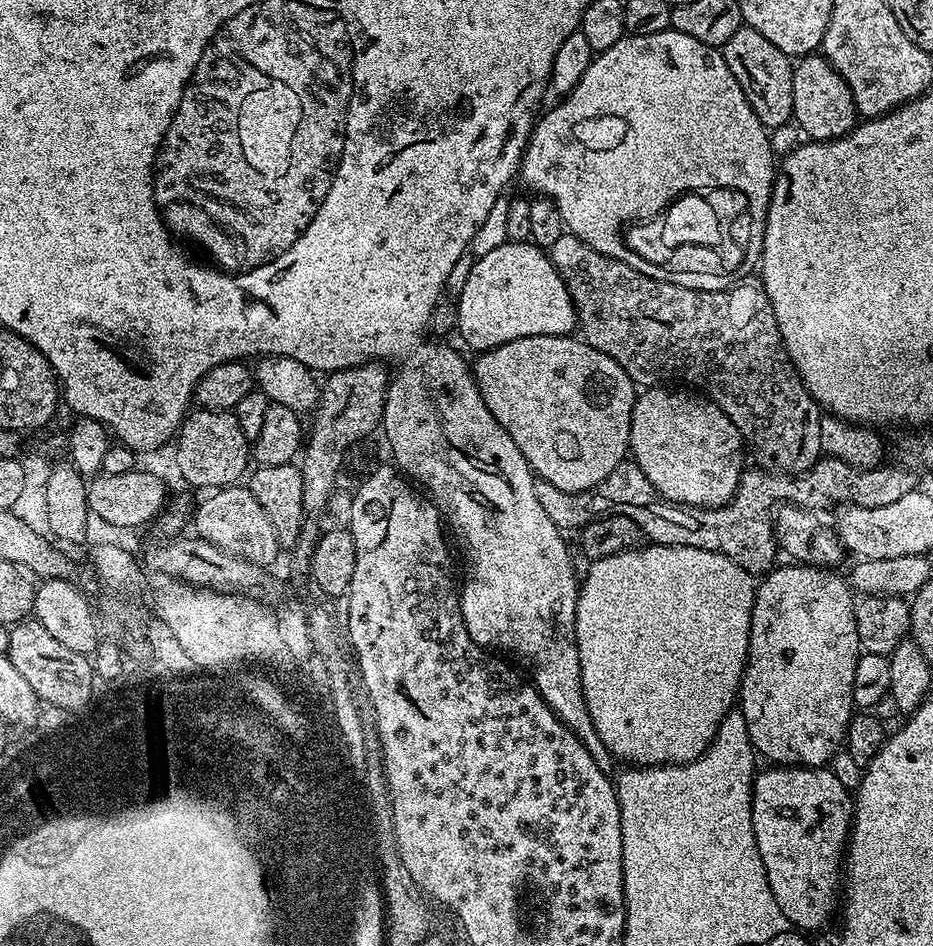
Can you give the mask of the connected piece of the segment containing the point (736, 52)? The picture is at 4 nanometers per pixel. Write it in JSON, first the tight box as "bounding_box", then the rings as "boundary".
{"bounding_box":[722,26,794,130],"boundary":[[[742,26],[730,42],[726,42],[722,49],[726,66],[730,66],[730,74],[738,78],[738,86],[742,86],[742,94],[750,102],[754,114],[769,130],[780,128],[784,123],[792,120],[794,106],[794,90],[792,89],[793,61],[774,42],[762,38],[758,30]]]}

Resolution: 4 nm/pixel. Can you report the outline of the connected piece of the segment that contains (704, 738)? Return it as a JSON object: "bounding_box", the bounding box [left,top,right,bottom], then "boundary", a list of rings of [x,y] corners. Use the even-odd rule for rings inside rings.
{"bounding_box":[576,543,757,766],"boundary":[[[649,543],[647,546],[640,546],[633,551],[622,551],[610,557],[602,557],[600,560],[591,561],[587,566],[588,573],[583,573],[582,583],[576,593],[576,645],[578,646],[578,658],[580,659],[580,673],[582,674],[582,694],[586,698],[586,710],[590,710],[590,718],[594,722],[594,730],[598,738],[608,747],[617,761],[628,760],[632,766],[651,766],[654,764],[687,764],[690,760],[697,760],[699,756],[709,748],[716,738],[716,732],[724,721],[727,712],[733,711],[740,694],[740,681],[744,679],[744,667],[748,665],[748,643],[750,642],[750,626],[752,625],[752,611],[754,610],[754,598],[756,597],[757,581],[742,566],[735,564],[730,558],[726,558],[717,552],[710,550],[698,550],[697,548],[682,548],[671,544]]]}

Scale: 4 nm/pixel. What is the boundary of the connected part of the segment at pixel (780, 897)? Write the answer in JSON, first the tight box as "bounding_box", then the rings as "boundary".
{"bounding_box":[752,766,854,930],"boundary":[[[768,766],[768,769],[757,771],[753,782],[752,782],[752,821],[754,822],[754,838],[758,842],[758,854],[762,854],[762,866],[766,866],[766,878],[770,882],[770,890],[774,890],[774,898],[778,902],[778,906],[782,910],[782,914],[784,917],[788,919],[789,925],[795,926],[797,929],[800,930],[808,930],[804,928],[820,928],[823,926],[824,923],[827,922],[828,919],[832,916],[832,911],[837,911],[838,908],[838,900],[836,904],[836,892],[837,896],[838,893],[841,891],[842,888],[842,869],[845,867],[846,864],[846,849],[848,847],[848,841],[852,835],[852,814],[854,811],[854,796],[849,789],[844,788],[842,782],[838,780],[835,776],[833,769],[831,767],[825,766],[822,768],[801,768],[799,766]]]}

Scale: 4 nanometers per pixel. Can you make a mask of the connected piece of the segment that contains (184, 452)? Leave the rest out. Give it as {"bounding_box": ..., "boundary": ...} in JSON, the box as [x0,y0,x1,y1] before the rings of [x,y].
{"bounding_box":[174,408,250,490],"boundary":[[[208,408],[189,411],[188,415],[184,417],[184,423],[180,425],[179,432],[177,432],[174,437],[174,445],[175,444],[176,468],[180,471],[181,478],[184,479],[186,483],[193,484],[196,488],[208,488],[204,490],[227,488],[235,485],[237,481],[239,481],[236,479],[238,479],[240,475],[243,477],[245,473],[249,471],[250,441],[246,434],[242,432],[235,411],[211,412]]]}

